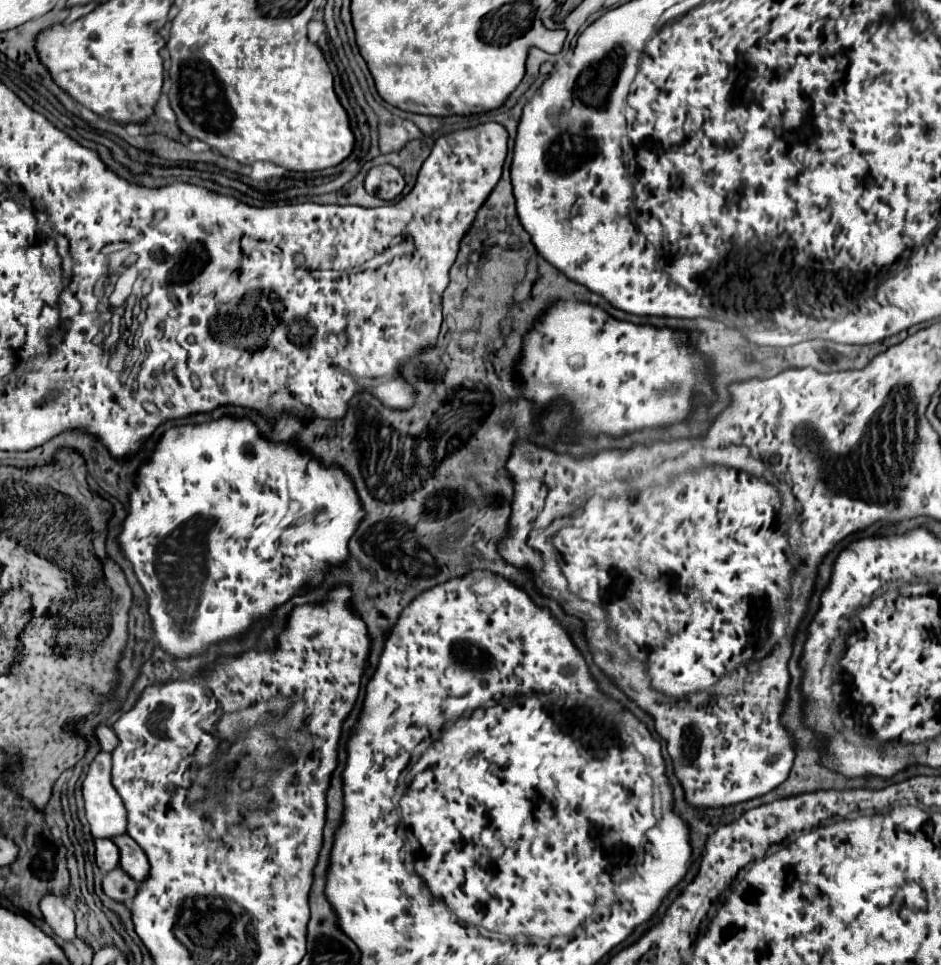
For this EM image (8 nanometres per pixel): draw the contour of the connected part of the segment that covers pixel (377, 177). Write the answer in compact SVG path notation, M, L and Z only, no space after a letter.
M377 165L371 167L365 175L363 187L369 195L375 195L383 201L392 201L401 195L403 191L403 175L393 165Z

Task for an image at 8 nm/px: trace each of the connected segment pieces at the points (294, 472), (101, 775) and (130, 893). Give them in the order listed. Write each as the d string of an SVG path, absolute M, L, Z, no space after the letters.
M227 417L215 423L183 425L167 429L163 439L157 443L149 463L139 469L137 489L131 491L129 499L131 507L123 523L119 541L125 557L133 563L135 575L149 597L149 615L153 621L155 641L161 645L165 653L175 657L201 653L211 643L243 635L255 619L267 617L275 607L283 605L293 595L303 593L303 585L307 583L317 585L323 579L323 569L327 563L339 565L341 561L347 559L347 541L355 531L355 523L359 523L359 517L363 517L363 509L359 509L355 489L351 489L351 483L347 481L347 477L343 477L343 473L339 473L339 469L323 467L319 461L315 461L315 457L303 455L291 445L277 445L261 439L257 435L257 427L247 419L237 421Z
M99 751L89 765L87 779L83 781L83 801L85 801L85 817L89 821L93 837L109 839L109 837L125 833L127 811L123 807L123 801L121 801L119 793L111 785L111 755L105 753L105 751Z
M115 867L111 873L105 873L101 879L103 893L125 905L131 905L135 897L135 887L137 887L137 881L131 879L121 867Z

